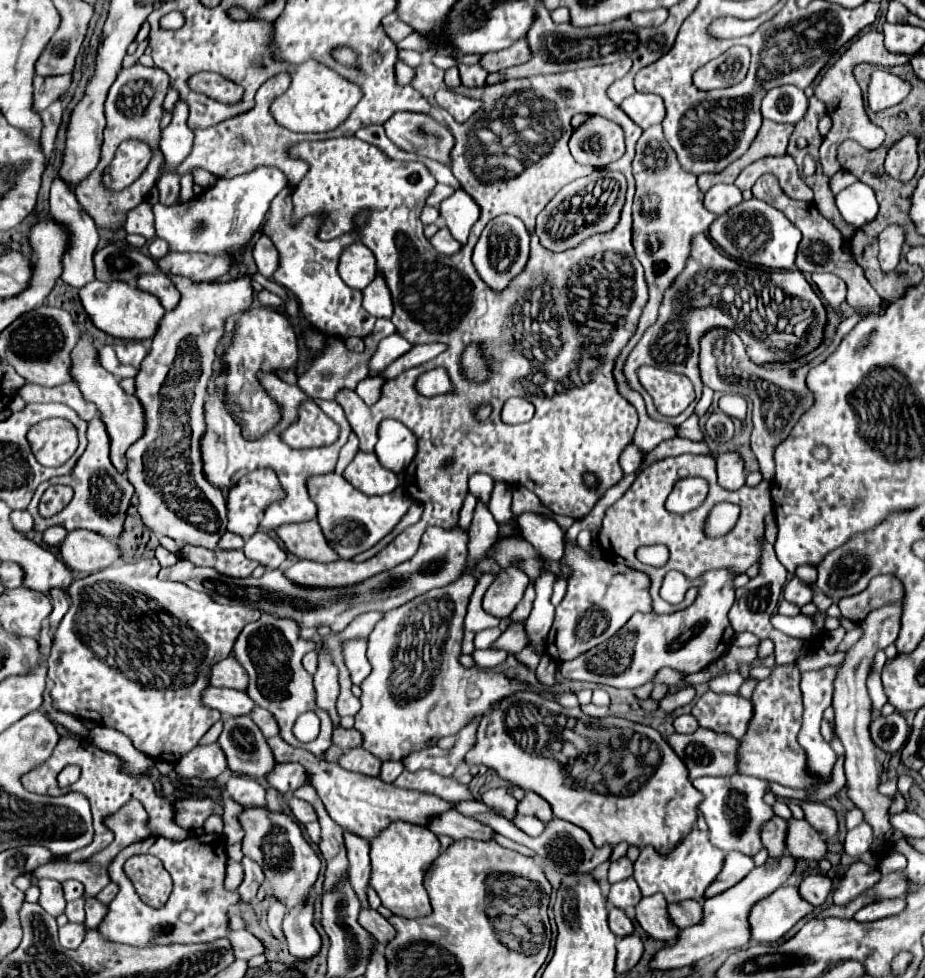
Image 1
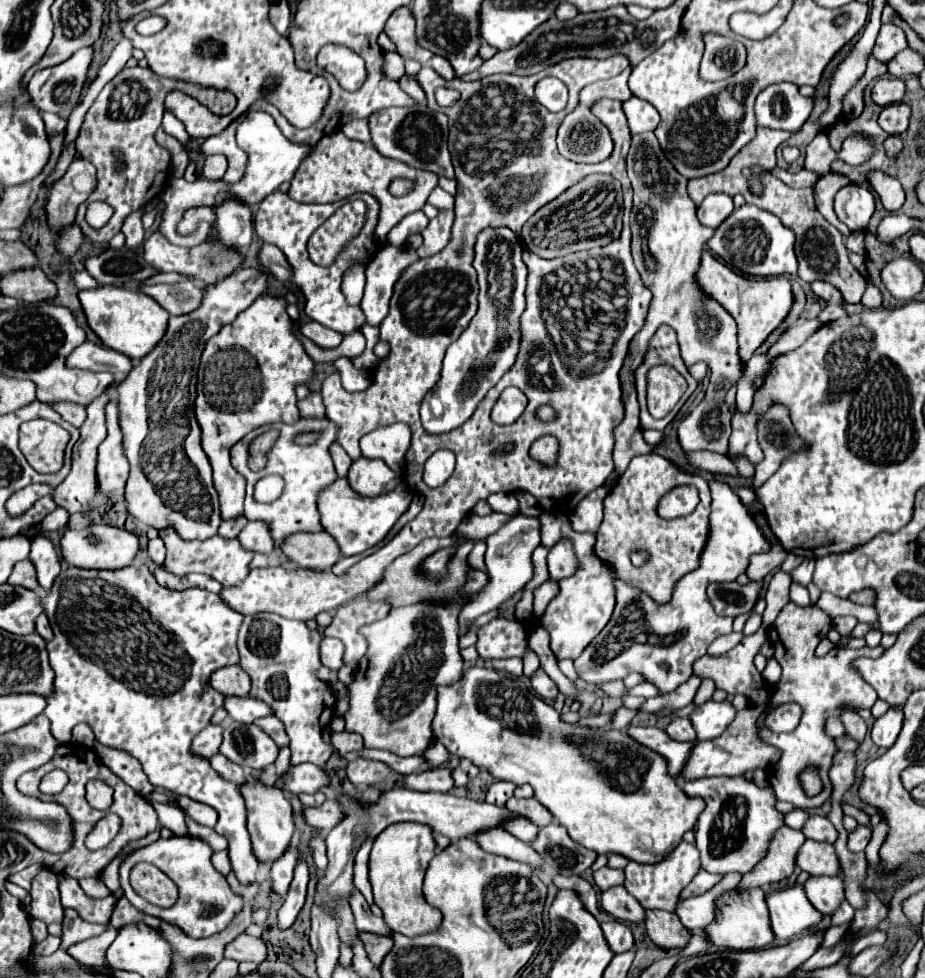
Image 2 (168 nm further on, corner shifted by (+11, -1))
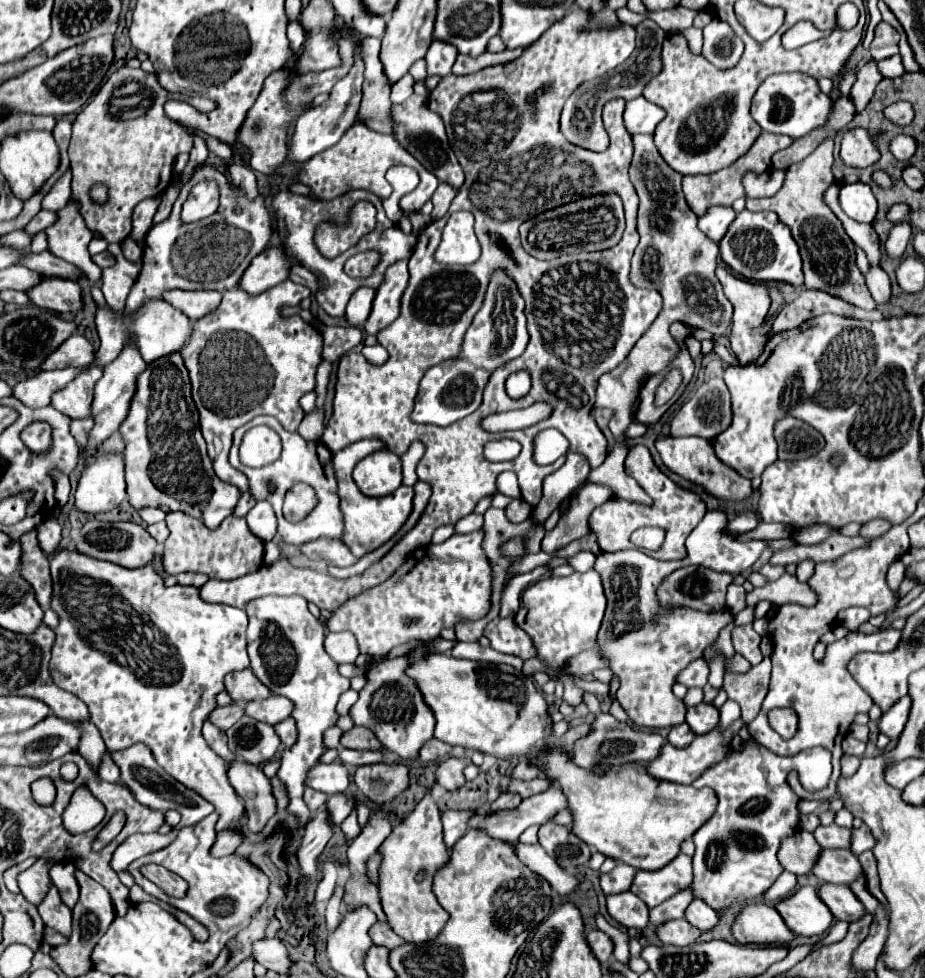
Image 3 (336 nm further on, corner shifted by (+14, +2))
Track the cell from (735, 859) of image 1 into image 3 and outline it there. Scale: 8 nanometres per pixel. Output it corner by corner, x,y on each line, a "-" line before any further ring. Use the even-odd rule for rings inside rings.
684,888
678,894
674,894
672,898
668,898
664,904
656,906
650,910
650,924
662,924
674,918
684,918
684,910
688,908
688,904
692,902
692,888

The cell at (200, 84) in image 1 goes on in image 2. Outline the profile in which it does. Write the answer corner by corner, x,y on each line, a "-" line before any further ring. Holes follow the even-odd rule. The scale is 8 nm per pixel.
125,67
117,77
113,77
103,87
103,91
97,95
97,99
89,107
85,121
81,125
79,137
75,141
75,149
79,157
91,161
97,167
99,183
97,183
97,189
91,193
91,197
79,207
77,225
81,227
83,235
91,239
93,243
101,243
101,245
109,243
111,237
115,237
121,231
123,219
127,215
145,207
151,199
159,197
161,191
167,187
171,153
155,141
155,133
161,127
165,95
173,89
181,89
183,93
197,99
201,105
205,105
209,111
217,115
225,115
235,107
235,95
227,91
201,89
189,83
175,83
175,81
157,77
151,69
141,69
141,67
131,67
131,69
-
115,151
121,153
121,159
115,157
-
97,199
109,203
115,209
109,223
101,229
93,229
85,221
87,205

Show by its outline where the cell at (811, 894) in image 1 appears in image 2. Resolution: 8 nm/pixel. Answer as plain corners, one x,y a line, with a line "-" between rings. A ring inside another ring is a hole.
809,877
803,887
807,899
823,915
831,915
845,901
845,887
841,877

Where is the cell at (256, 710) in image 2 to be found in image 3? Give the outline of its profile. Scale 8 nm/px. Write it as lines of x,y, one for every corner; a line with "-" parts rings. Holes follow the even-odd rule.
268,696
264,700
254,700
244,706
246,716
266,722
270,726
278,724
280,720
286,720
290,712
292,712
292,702
286,700
284,696

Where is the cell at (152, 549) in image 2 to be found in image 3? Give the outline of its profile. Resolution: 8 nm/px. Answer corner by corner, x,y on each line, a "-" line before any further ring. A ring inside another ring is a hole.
164,522
152,524
152,526
148,526
146,530
148,530
148,534
150,534
158,544
162,544
162,542
168,538
168,528
166,528
166,524
164,524

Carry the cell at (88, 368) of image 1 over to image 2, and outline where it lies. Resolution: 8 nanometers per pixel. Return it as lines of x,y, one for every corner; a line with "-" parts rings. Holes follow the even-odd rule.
117,403
107,405
107,439
99,447
97,463
97,487
99,493
111,495
125,487
129,475
129,463
123,455
123,435
119,427
119,409

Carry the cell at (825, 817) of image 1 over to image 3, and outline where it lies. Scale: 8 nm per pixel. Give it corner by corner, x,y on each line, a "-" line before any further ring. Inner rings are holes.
838,824
818,826
814,830
814,838
822,848
850,848
850,830

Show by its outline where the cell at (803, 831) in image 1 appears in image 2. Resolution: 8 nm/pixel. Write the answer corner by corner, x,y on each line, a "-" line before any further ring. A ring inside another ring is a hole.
807,839
797,855
797,865
807,871
809,875
837,875
841,871
839,857
831,843
817,843

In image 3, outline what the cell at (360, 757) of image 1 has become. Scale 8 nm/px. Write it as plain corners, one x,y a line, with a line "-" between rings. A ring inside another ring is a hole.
368,764
358,766
354,774
354,784
374,802
384,804
406,790
408,768
402,764

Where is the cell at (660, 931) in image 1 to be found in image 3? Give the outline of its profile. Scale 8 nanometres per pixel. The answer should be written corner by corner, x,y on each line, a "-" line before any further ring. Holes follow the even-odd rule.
684,918
680,920
668,920
656,928
656,934
662,944
672,944
672,946
688,946
696,942
700,936
700,930
688,924

